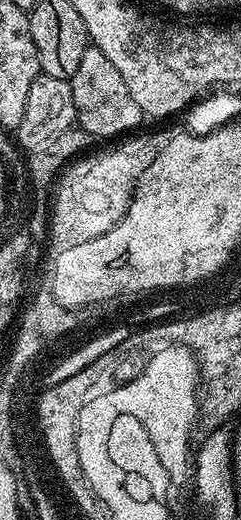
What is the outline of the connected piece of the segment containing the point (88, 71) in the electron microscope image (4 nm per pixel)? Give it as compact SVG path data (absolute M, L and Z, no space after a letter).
M93 47L86 49L84 56L80 58L80 67L76 67L76 75L70 78L69 83L72 95L76 99L77 124L84 131L91 133L95 139L121 138L137 130L137 125L144 121L144 114L140 107L136 107L136 99L132 99L120 71L116 71L115 65L105 57L104 51Z

